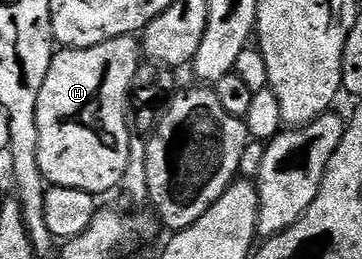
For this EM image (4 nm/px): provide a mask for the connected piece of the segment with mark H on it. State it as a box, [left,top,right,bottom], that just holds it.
[36,35,142,194]

